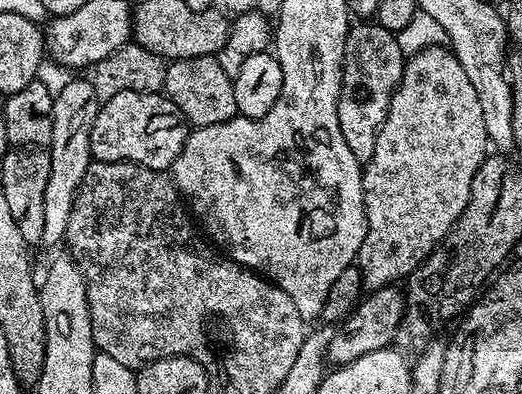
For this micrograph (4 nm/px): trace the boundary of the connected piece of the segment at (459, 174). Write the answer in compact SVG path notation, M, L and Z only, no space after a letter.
M441 46L426 47L418 51L416 55L410 56L404 62L399 88L391 98L387 120L383 122L377 133L377 146L373 149L373 157L369 157L369 161L363 167L363 208L367 210L367 232L365 241L361 241L357 266L363 277L364 288L368 292L386 287L392 281L406 280L408 275L414 273L434 253L439 242L453 229L461 213L465 213L465 205L469 205L469 197L473 189L473 177L477 177L477 169L483 164L488 154L489 140L485 133L485 117L481 113L481 101L477 101L477 89L473 89L473 81L469 81L469 76L465 74L465 69L461 69L455 54L446 46Z

